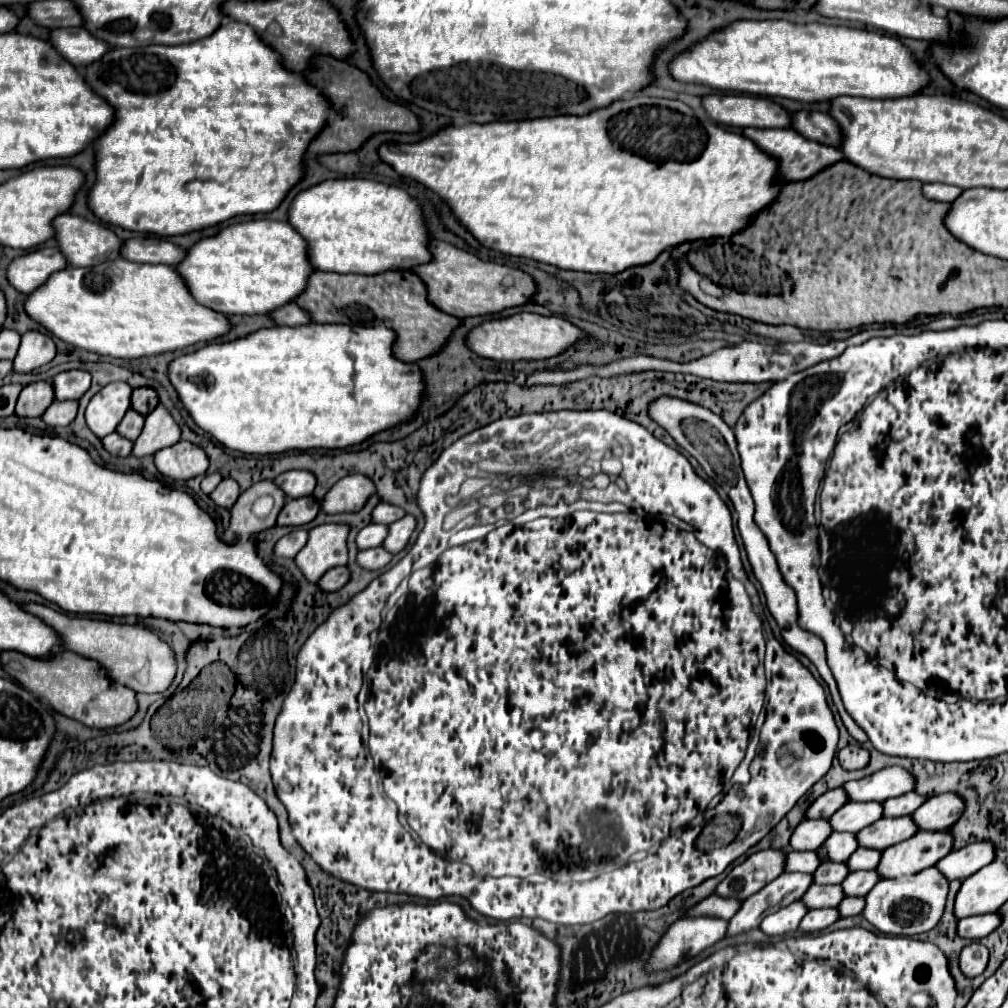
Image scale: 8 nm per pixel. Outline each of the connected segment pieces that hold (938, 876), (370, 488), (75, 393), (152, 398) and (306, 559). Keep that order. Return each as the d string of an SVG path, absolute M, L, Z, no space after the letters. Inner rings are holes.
M935 866L897 880L881 880L867 894L863 916L883 934L915 936L921 932L929 932L939 924L947 902L947 892L949 880Z
M351 474L341 478L325 496L321 510L327 514L337 512L359 512L369 496L375 494L375 484L363 474Z
M67 370L53 380L55 400L79 400L91 386L91 374L87 370Z
M143 386L143 388L133 390L133 398L131 398L131 402L133 402L131 408L139 410L143 416L147 416L147 414L159 404L159 396L157 396L157 392L155 392L153 388Z
M323 524L309 532L307 546L295 556L297 566L309 582L319 582L327 570L347 564L349 530L349 524Z

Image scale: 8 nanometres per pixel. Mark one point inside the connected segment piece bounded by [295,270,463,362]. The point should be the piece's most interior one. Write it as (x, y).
(422, 330)

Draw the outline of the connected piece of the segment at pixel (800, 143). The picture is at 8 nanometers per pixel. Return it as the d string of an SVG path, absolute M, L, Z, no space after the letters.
M745 128L743 134L753 140L763 152L779 160L779 174L783 180L807 180L807 176L815 176L819 168L827 168L827 164L835 164L835 160L845 160L839 148L807 140L791 128Z

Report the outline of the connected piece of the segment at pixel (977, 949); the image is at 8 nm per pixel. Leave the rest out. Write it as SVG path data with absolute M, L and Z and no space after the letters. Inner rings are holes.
M971 942L967 944L963 950L961 950L961 958L959 958L959 966L963 970L965 976L969 978L975 978L979 976L985 968L987 968L987 962L989 962L989 952L983 944L979 942Z

